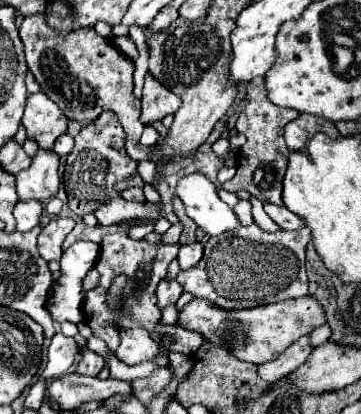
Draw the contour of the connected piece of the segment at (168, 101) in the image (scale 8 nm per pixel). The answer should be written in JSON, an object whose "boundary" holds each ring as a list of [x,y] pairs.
{"boundary":[[[151,74],[145,76],[143,96],[141,96],[141,124],[153,124],[163,120],[169,114],[175,114],[181,106],[181,98],[173,96],[161,82],[157,82]]]}

